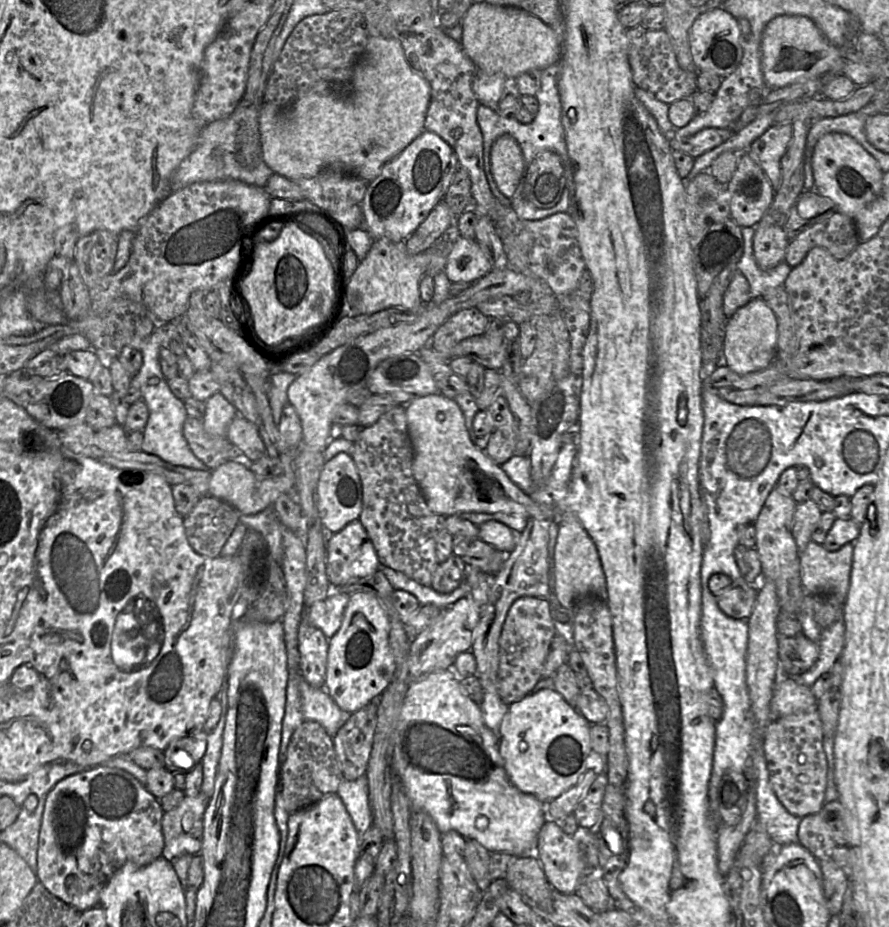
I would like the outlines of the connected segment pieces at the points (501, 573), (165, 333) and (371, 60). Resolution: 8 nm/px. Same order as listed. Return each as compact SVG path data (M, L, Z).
M528 517L526 527L521 531L514 549L506 555L501 569L495 574L487 604L481 608L480 620L473 631L470 652L476 661L475 676L482 689L482 700L479 704L484 724L499 736L502 720L508 706L501 700L497 692L497 673L499 666L499 640L507 613L518 598L549 597L552 591L552 559L548 549L550 540L549 522Z
M178 322L158 324L144 346L140 349L143 363L139 372L131 378L131 386L141 392L142 401L149 410L149 418L142 431L143 443L141 451L154 455L174 466L194 470L207 470L205 464L193 454L184 438L183 425L188 418L184 402L171 392L159 362L160 349L162 347L166 348L171 340L180 340L181 333L188 332L183 330L183 327Z
M368 36L347 96L313 92L288 107L262 104L259 113L262 158L275 174L290 180L337 169L371 182L386 163L426 129L430 98L429 83L408 63L400 41Z

